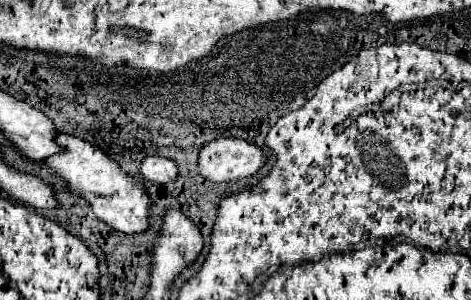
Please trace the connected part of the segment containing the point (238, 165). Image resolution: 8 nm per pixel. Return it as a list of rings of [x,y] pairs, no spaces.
[[[222,137],[206,143],[198,153],[196,169],[208,181],[236,181],[254,175],[264,163],[262,151],[244,139]]]

